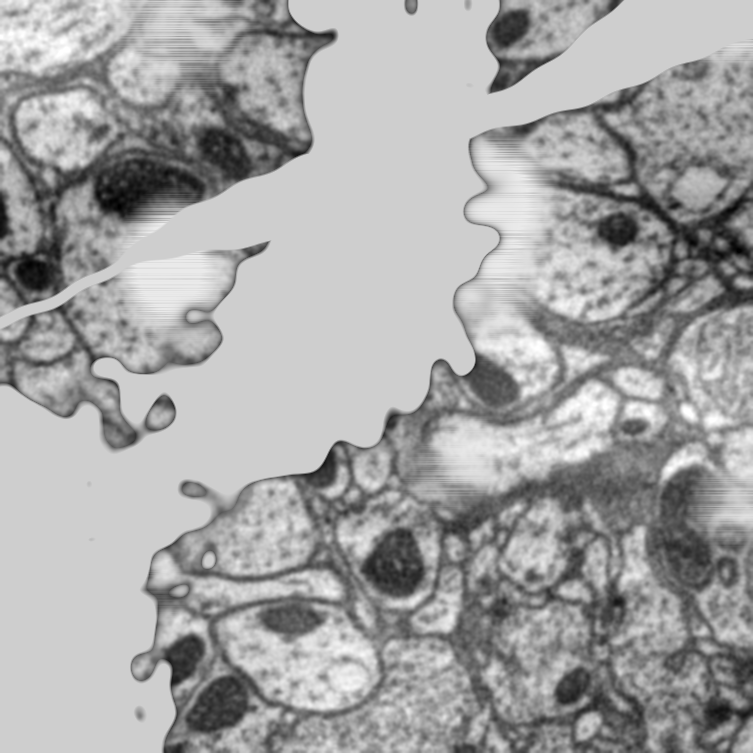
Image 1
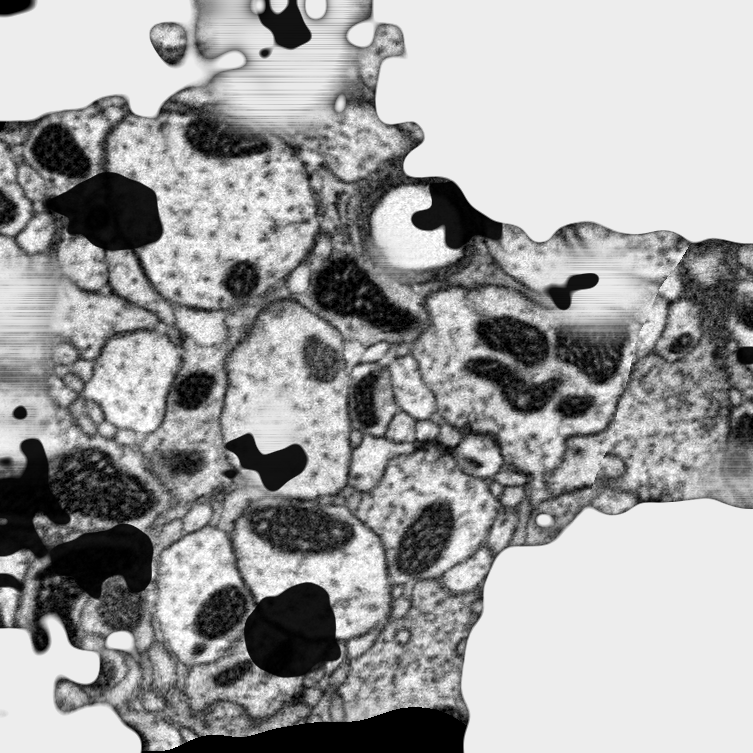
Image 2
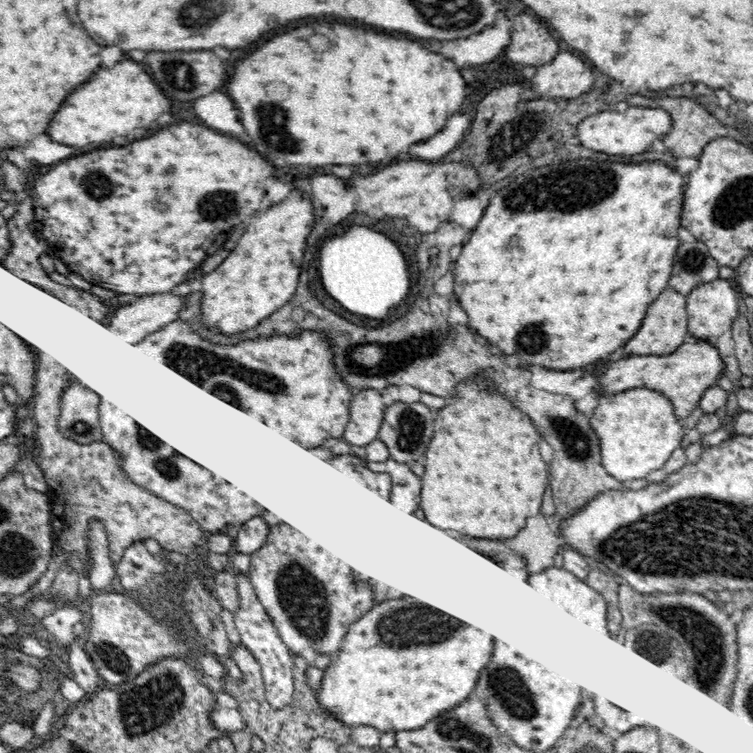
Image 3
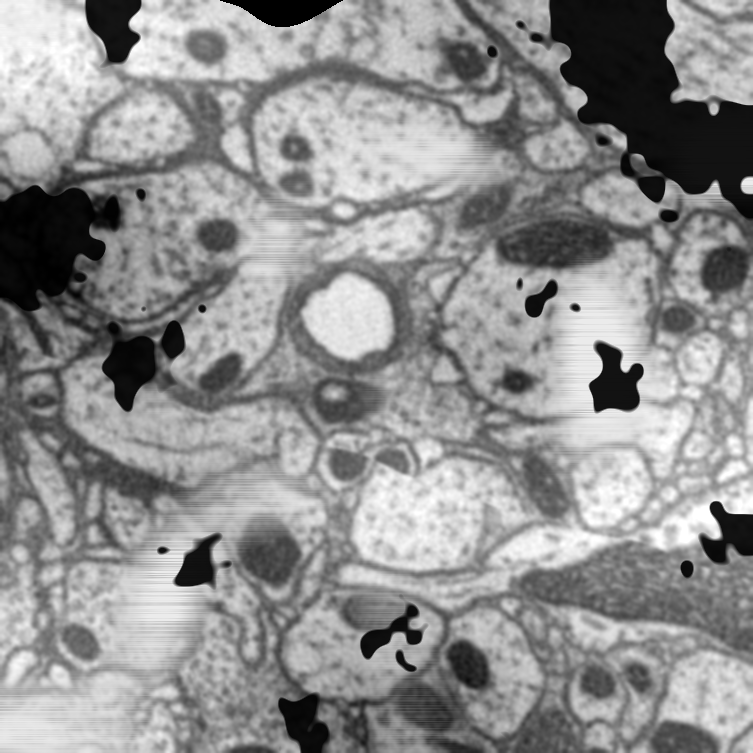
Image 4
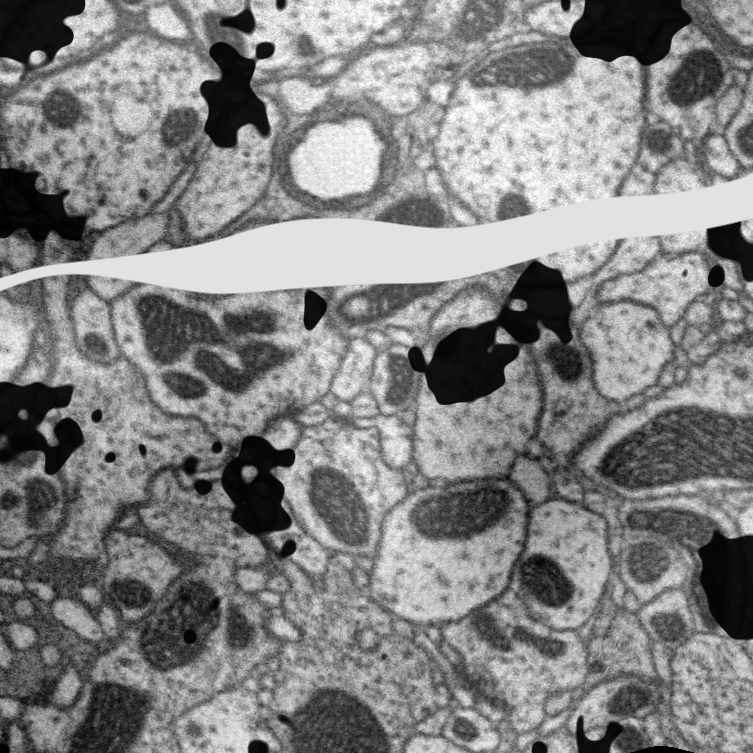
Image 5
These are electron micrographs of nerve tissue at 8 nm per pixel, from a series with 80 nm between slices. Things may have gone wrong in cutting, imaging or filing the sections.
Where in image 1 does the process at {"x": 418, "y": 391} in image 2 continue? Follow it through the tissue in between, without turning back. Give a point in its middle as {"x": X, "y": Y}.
{"x": 372, "y": 457}

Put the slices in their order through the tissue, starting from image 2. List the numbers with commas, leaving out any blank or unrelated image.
2, 5, 3, 4, 1

